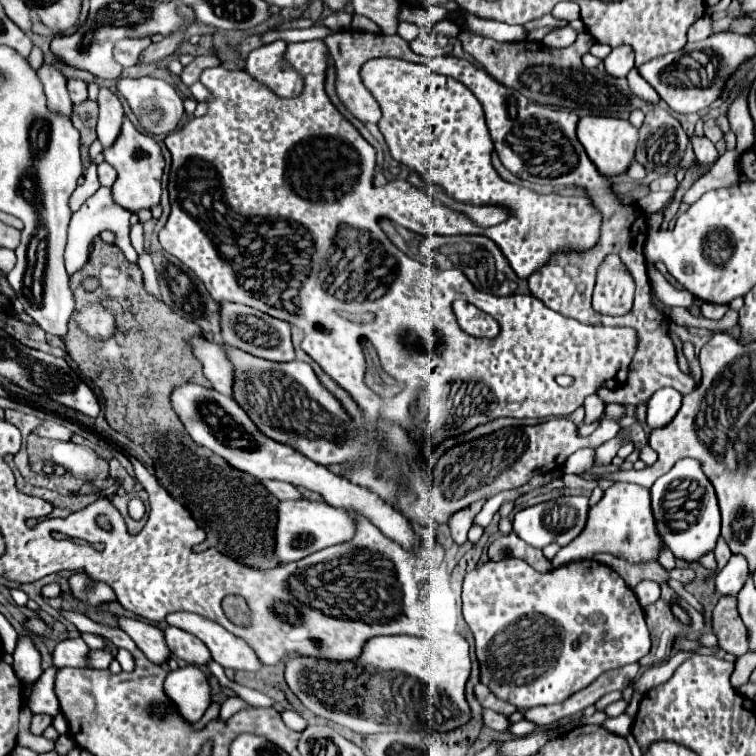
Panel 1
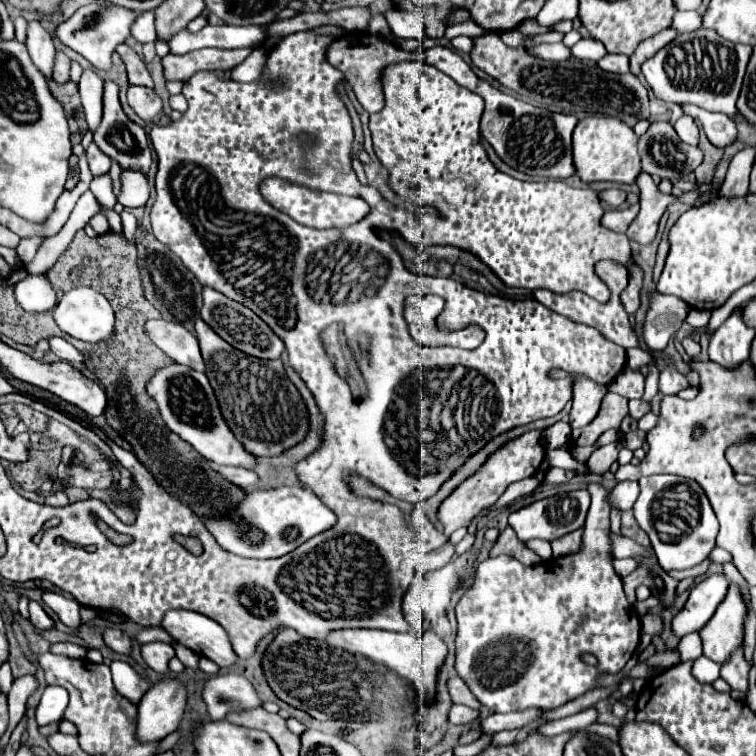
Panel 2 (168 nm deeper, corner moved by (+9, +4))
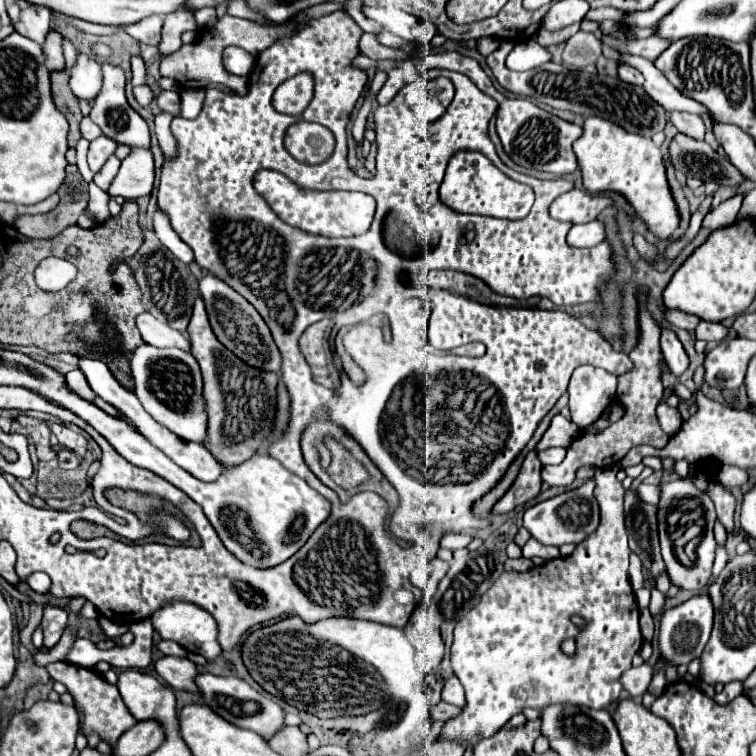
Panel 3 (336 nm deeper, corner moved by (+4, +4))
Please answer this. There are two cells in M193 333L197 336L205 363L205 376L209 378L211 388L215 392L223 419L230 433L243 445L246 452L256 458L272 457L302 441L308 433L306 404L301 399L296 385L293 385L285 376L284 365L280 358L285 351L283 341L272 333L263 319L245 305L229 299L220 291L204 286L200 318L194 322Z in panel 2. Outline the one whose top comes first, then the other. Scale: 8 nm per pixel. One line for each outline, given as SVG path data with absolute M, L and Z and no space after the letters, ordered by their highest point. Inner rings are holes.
M203 287L200 318L203 318L203 321L221 339L246 355L257 357L257 359L274 360L280 359L281 354L285 351L283 341L275 333L272 333L269 325L266 325L265 321L258 317L255 312L211 287Z
M198 318L194 322L194 332L198 339L201 356L205 363L205 376L209 378L209 383L215 392L219 409L229 427L230 433L235 436L235 440L243 445L246 452L251 453L256 458L277 456L286 449L294 447L296 443L308 433L308 411L306 404L301 399L301 394L293 385L289 378L285 376L283 362L280 359L263 360L246 355L221 339L203 318Z

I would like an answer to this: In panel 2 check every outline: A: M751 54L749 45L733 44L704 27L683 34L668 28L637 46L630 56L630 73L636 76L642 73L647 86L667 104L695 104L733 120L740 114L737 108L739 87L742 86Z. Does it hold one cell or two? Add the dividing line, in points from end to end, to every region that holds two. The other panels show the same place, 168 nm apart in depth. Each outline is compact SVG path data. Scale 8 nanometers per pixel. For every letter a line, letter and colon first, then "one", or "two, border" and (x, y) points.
A: two, border (677, 33), (640, 67), (642, 72)

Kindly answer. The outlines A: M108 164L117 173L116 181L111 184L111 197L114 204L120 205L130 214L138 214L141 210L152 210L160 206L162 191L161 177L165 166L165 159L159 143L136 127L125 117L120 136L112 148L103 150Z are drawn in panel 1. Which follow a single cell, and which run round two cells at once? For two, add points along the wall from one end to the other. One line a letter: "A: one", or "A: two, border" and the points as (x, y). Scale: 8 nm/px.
A: one

